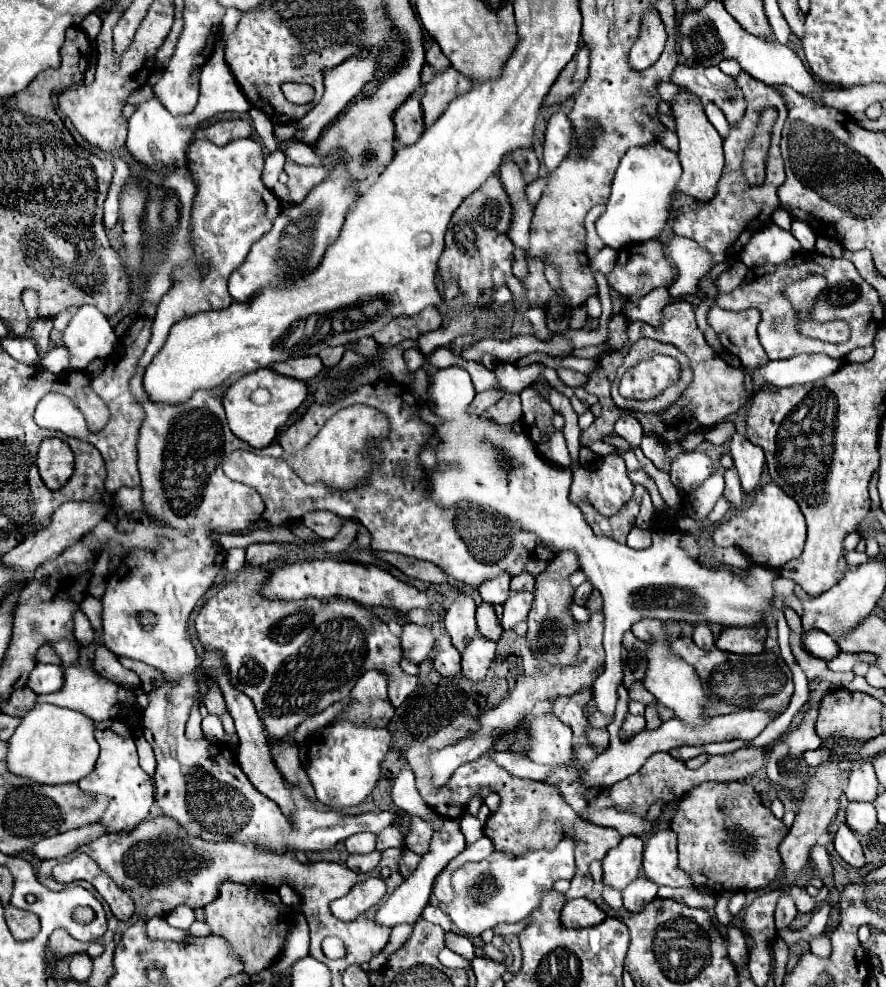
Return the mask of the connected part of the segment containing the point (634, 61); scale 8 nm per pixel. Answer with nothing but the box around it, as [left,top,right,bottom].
[630,10,666,70]

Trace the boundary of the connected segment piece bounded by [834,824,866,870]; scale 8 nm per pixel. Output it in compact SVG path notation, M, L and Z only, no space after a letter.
M846 824L840 826L840 830L836 832L834 846L836 846L836 852L840 854L840 858L842 858L846 864L850 864L852 868L860 870L860 868L866 864L862 846L860 846L856 834L854 834Z

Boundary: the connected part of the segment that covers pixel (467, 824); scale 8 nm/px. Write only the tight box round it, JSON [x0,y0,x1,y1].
[460,812,484,846]

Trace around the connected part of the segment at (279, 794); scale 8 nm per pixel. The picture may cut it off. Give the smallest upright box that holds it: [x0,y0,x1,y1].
[202,652,296,818]

